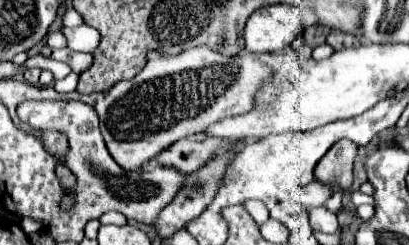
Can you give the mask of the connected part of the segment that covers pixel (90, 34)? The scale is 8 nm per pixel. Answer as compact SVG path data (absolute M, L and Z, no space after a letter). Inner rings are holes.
M78 25L74 29L62 29L62 33L68 39L68 49L72 51L82 51L82 53L92 53L96 51L96 45L100 45L100 33L90 27L90 25Z

